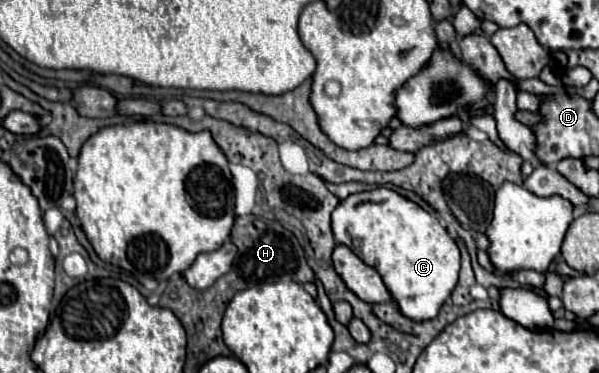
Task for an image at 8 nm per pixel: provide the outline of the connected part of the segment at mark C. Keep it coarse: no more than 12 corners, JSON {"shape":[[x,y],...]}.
{"shape":[[388,192],[350,196],[332,232],[410,320],[452,294],[460,250],[438,218]]}

